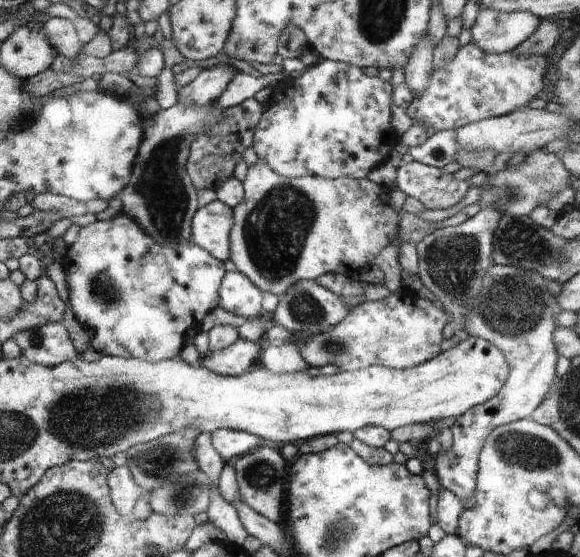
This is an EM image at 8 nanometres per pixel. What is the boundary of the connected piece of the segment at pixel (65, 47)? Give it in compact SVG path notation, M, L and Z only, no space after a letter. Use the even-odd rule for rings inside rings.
M49 17L43 24L46 38L58 54L72 59L82 49L83 44L77 38L75 27L67 18Z

